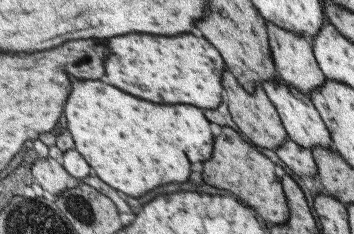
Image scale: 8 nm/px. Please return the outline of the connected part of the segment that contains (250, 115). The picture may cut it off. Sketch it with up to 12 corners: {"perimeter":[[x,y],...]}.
{"perimeter":[[225,73],[241,133],[271,150],[288,136],[262,83],[251,95]]}

